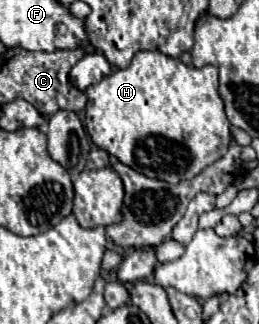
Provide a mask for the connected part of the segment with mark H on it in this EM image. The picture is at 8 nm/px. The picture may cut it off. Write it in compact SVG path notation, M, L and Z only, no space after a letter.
M158 50L138 52L130 66L114 70L102 82L86 90L88 104L85 107L84 125L92 142L116 156L132 170L158 178L170 184L178 184L182 178L190 180L202 172L208 164L214 164L224 156L230 144L230 122L224 114L224 102L218 94L218 68L186 66L180 58L170 58Z

